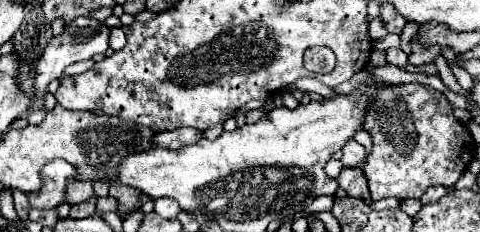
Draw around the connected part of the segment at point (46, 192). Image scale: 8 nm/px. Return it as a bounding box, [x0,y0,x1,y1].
[28,159,76,209]

